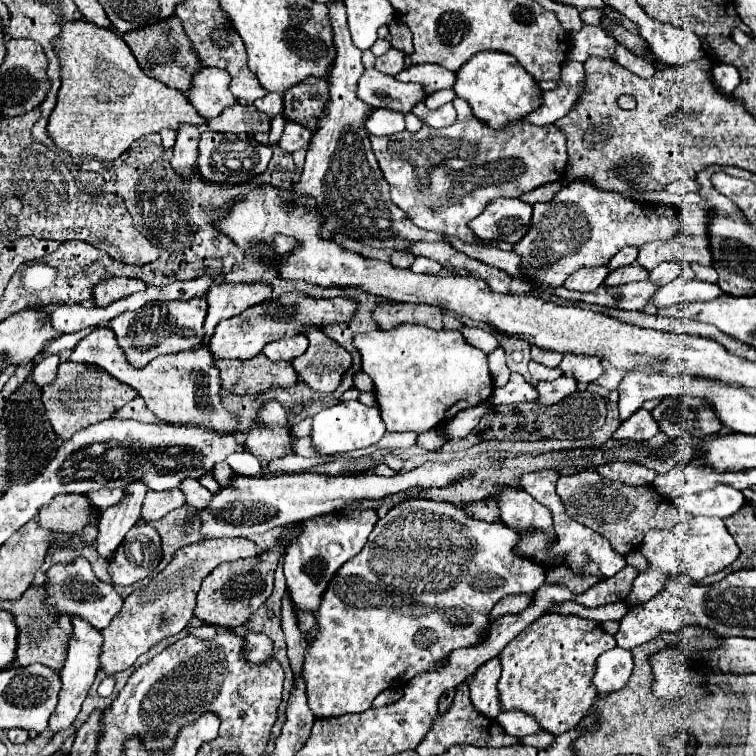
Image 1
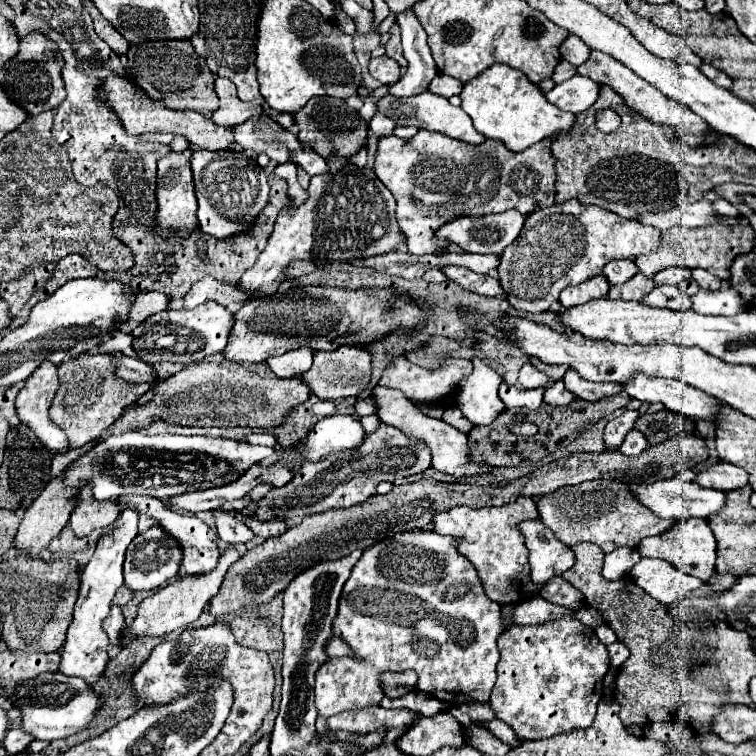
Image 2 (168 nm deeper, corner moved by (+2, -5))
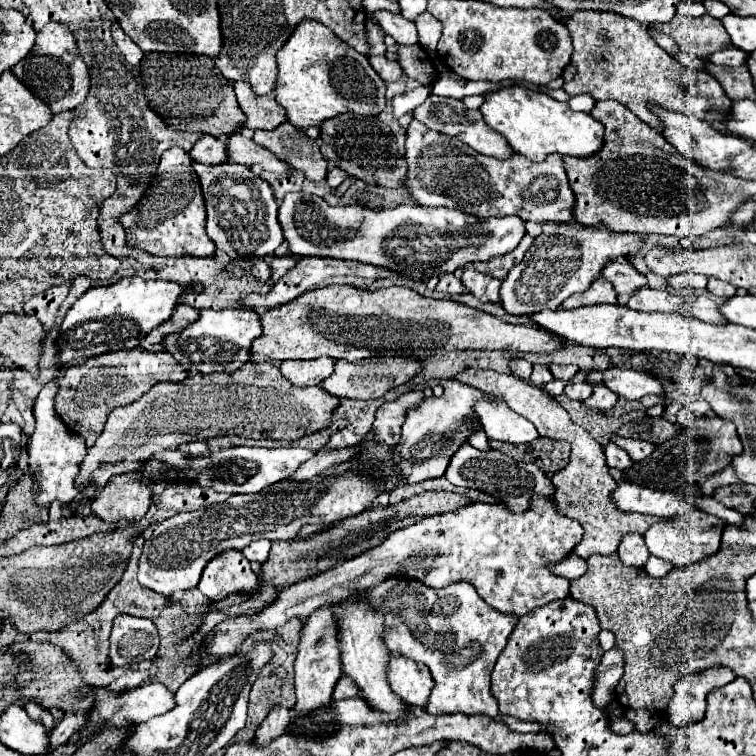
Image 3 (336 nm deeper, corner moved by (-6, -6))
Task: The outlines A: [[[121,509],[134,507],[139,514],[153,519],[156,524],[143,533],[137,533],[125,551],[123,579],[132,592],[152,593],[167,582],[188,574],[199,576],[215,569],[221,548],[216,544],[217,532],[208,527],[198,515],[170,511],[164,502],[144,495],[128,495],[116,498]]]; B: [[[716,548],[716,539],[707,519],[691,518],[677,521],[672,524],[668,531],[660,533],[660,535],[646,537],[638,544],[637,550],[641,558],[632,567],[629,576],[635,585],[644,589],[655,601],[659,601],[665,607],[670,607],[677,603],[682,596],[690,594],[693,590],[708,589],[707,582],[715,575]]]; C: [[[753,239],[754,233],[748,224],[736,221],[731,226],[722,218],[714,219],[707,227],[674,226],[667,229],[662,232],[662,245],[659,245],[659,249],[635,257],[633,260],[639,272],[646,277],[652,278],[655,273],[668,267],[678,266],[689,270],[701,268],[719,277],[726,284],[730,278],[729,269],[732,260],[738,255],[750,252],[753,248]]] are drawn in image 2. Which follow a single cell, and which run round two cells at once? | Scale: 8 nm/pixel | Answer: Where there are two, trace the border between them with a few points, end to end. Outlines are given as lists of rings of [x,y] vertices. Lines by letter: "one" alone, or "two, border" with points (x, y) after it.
A: two, border (154, 524), (177, 542), (181, 552), (178, 565), (180, 575)
B: two, border (641, 557), (662, 558), (679, 570), (706, 582)
C: one

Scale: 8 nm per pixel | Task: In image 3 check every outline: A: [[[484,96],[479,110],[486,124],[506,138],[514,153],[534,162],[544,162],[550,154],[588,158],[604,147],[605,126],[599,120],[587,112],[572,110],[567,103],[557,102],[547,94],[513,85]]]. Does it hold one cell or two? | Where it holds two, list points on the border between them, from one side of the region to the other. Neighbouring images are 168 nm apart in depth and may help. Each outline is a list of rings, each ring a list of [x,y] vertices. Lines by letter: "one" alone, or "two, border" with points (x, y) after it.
A: one

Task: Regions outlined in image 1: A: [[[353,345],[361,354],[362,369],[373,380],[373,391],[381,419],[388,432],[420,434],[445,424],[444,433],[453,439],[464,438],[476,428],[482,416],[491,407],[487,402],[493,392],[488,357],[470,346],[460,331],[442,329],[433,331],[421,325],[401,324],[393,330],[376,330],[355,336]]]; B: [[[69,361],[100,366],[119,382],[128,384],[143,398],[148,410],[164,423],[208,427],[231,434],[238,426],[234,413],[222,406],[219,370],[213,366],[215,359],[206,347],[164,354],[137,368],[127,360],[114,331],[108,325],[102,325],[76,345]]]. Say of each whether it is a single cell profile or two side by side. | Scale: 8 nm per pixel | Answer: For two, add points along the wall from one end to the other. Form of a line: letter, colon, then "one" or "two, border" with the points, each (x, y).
A: two, border (486, 401), (458, 411), (444, 423)
B: one

